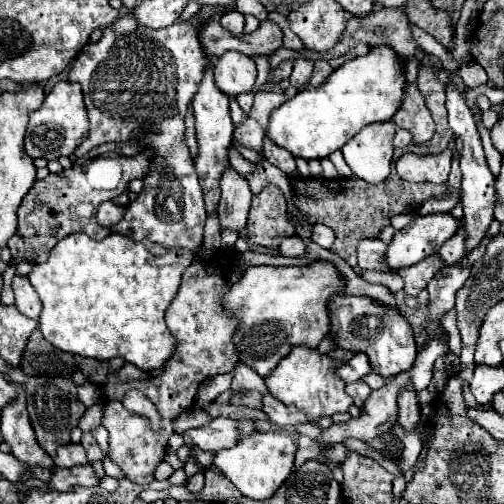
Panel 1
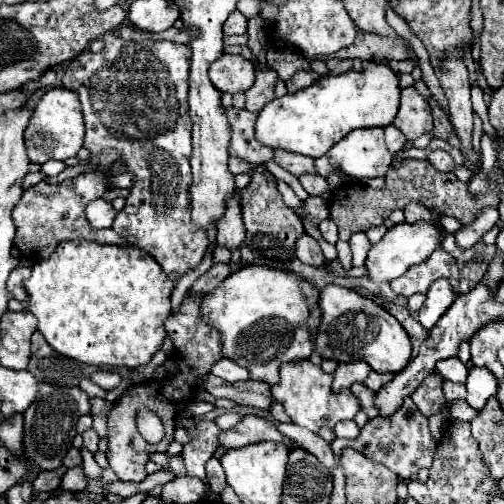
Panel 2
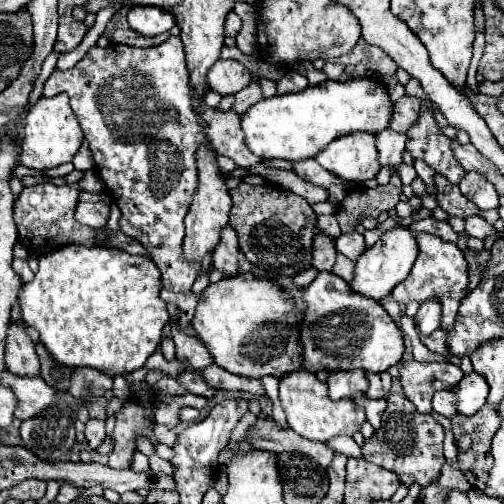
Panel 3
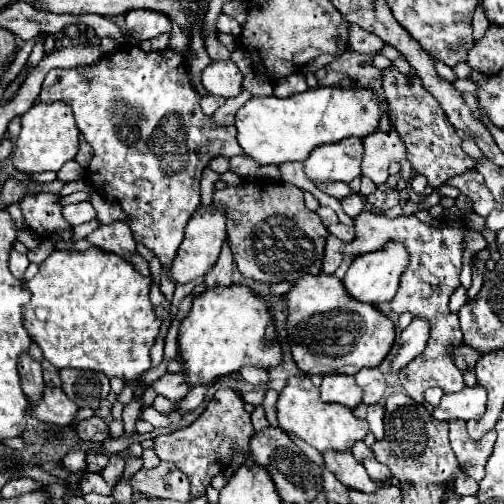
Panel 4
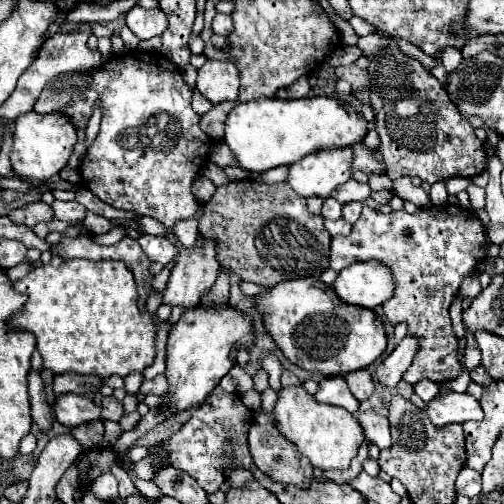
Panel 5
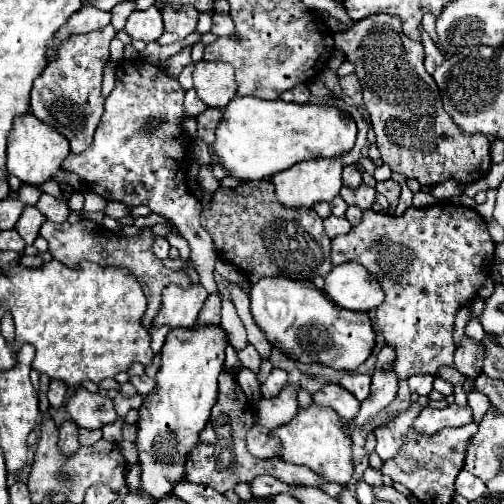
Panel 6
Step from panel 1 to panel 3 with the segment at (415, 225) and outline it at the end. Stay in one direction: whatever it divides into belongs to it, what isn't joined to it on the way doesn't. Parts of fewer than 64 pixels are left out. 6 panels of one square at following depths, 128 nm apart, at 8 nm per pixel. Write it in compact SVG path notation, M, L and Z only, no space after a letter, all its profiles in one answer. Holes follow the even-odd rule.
M394 228L394 230L386 232L372 248L368 248L364 254L358 256L356 268L354 268L354 278L350 282L352 290L362 296L368 296L376 302L384 300L392 292L394 286L398 286L402 280L408 278L410 268L416 260L416 252L418 252L416 240L406 228Z

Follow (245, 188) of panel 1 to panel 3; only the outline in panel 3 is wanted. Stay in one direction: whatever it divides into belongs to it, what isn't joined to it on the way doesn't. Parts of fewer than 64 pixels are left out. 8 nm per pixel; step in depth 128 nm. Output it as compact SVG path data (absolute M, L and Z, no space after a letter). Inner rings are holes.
M230 226L224 228L220 244L212 254L212 268L224 272L226 278L238 274L238 236Z

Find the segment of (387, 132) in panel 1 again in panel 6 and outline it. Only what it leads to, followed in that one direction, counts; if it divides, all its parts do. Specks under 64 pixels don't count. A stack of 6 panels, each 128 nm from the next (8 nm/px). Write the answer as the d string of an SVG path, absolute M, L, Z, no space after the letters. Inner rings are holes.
M314 158L300 164L294 164L290 170L284 170L272 178L276 188L276 198L284 208L312 208L318 202L330 202L342 188L342 164L338 158Z

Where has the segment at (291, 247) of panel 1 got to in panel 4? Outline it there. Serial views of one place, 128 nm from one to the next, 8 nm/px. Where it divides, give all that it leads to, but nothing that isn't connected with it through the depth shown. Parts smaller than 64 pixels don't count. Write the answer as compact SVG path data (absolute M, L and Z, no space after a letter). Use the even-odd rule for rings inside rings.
M362 210L354 220L356 236L352 242L342 242L336 236L328 236L326 240L326 254L322 270L332 274L344 258L356 258L366 252L376 252L386 248L390 242L400 242L406 246L410 254L410 266L400 276L400 288L390 302L390 308L396 316L402 312L410 312L416 318L426 318L430 322L430 340L420 356L416 357L404 372L398 374L400 384L416 402L424 402L424 390L430 386L442 388L446 394L460 392L464 388L464 378L460 368L452 360L452 348L456 342L462 342L462 332L458 326L458 316L450 312L448 300L452 292L458 288L458 276L462 270L462 254L464 254L464 234L468 226L460 218L440 218L440 226L428 226L420 222L416 216L378 216L372 212Z

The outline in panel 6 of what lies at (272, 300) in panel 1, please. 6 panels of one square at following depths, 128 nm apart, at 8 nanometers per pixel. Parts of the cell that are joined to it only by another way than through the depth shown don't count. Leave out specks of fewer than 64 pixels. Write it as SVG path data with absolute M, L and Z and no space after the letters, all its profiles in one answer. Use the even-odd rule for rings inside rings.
M194 326L192 332L170 332L166 336L166 342L162 346L162 366L156 374L156 386L154 390L144 396L144 404L140 406L140 418L136 422L138 434L136 434L136 448L138 448L138 466L142 470L140 474L140 488L138 494L146 500L158 502L164 496L172 492L172 488L186 476L186 460L190 450L198 444L200 432L210 420L210 410L218 396L218 374L224 366L224 350L226 350L226 334L220 326L216 328L198 328Z

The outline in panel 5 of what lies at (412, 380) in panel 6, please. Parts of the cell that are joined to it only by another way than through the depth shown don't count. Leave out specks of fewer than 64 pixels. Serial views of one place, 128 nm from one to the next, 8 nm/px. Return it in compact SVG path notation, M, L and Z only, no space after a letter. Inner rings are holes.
M420 380L420 382L414 384L414 392L416 392L424 402L430 402L432 398L436 398L438 388L440 388L440 386L438 386L436 382L432 382L432 380Z

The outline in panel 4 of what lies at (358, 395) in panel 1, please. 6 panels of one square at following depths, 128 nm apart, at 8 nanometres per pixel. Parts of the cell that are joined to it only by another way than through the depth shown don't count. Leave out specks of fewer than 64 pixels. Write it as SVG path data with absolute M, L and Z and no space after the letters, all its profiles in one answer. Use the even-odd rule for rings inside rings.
M360 404L354 410L354 416L368 422L370 432L376 436L376 440L382 440L384 438L384 408L380 404L374 404L374 406Z

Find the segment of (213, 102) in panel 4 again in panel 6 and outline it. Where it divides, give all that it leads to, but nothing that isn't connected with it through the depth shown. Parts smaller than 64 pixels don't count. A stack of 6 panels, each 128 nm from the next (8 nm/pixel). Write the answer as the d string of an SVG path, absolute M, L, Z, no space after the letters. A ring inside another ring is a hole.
M193 88L186 91L184 98L184 110L186 113L196 117L206 110L206 108L207 106L201 100L198 100L198 96L196 96ZM192 94L194 94L194 96L192 96Z

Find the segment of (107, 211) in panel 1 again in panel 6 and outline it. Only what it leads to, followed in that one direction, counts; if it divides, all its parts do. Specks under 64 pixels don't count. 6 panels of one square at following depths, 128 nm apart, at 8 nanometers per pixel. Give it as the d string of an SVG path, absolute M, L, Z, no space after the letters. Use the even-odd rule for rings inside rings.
M42 194L40 200L38 200L38 204L36 204L36 208L38 208L48 220L58 222L58 224L64 222L66 216L70 214L68 204L62 202L62 200L58 200L58 198L52 198L50 194Z

